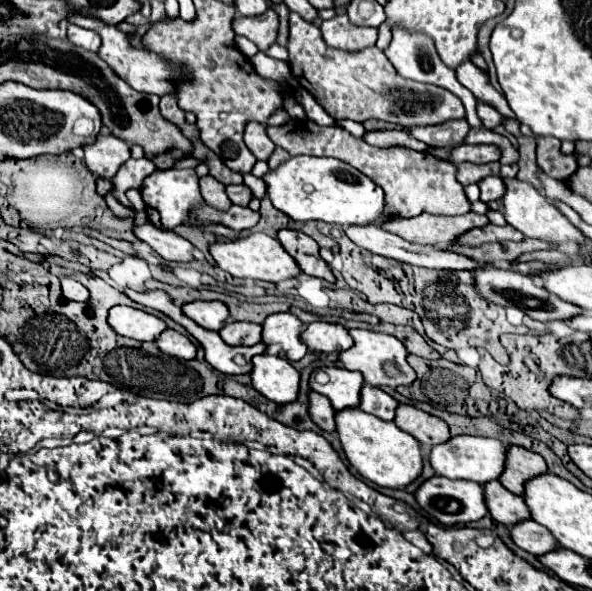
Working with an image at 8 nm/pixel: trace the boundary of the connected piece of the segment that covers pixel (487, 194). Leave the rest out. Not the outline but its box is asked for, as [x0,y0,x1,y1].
[479,175,505,203]

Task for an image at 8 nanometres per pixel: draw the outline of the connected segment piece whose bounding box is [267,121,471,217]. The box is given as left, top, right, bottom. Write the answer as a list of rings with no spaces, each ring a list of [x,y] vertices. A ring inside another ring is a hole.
[[[287,121],[281,127],[267,127],[267,135],[277,147],[283,147],[289,155],[315,155],[335,157],[363,171],[385,189],[387,211],[399,211],[401,217],[415,217],[421,213],[433,215],[465,215],[471,211],[471,201],[465,195],[463,185],[457,181],[457,167],[447,159],[439,159],[427,151],[415,151],[409,147],[373,147],[363,139],[353,137],[343,127],[319,127],[313,121]]]

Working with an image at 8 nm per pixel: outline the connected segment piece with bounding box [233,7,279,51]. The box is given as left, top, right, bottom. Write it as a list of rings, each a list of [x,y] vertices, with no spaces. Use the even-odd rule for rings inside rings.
[[[269,7],[265,15],[259,17],[235,17],[233,27],[235,33],[251,39],[259,47],[259,51],[267,51],[277,41],[279,19],[277,13]]]

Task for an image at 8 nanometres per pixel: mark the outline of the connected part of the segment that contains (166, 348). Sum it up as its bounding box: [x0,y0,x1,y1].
[155,329,197,361]

